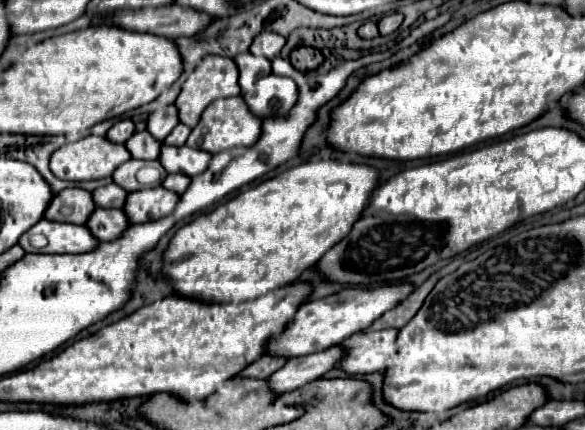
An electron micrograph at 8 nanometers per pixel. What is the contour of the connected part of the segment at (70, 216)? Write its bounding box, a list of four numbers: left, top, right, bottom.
[45,189,95,225]

